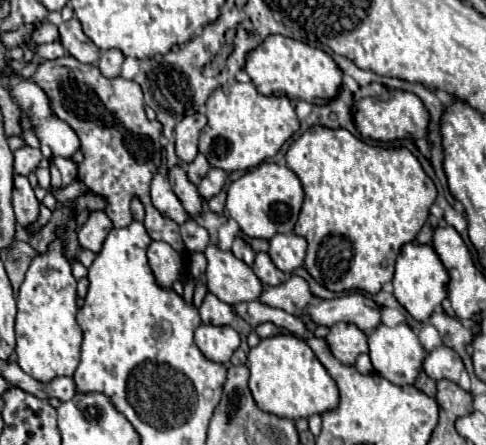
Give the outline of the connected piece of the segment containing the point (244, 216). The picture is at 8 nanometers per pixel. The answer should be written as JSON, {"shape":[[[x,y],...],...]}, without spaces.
{"shape":[[[263,162],[257,168],[245,172],[239,180],[227,188],[225,212],[233,218],[245,236],[249,238],[273,238],[277,232],[291,234],[303,204],[303,188],[299,178],[287,168],[273,162]]]}

